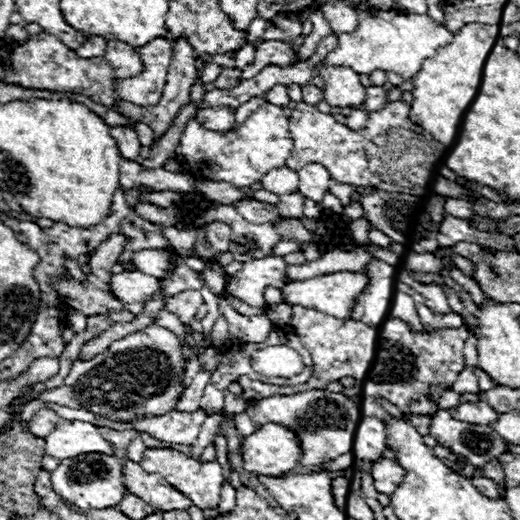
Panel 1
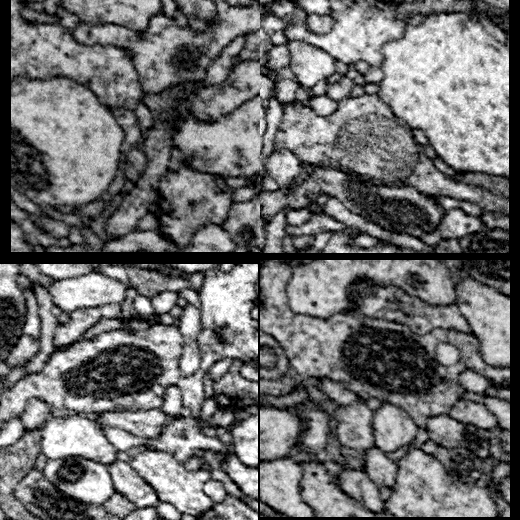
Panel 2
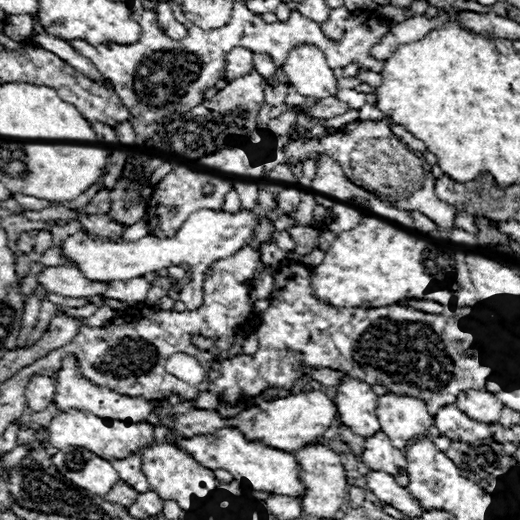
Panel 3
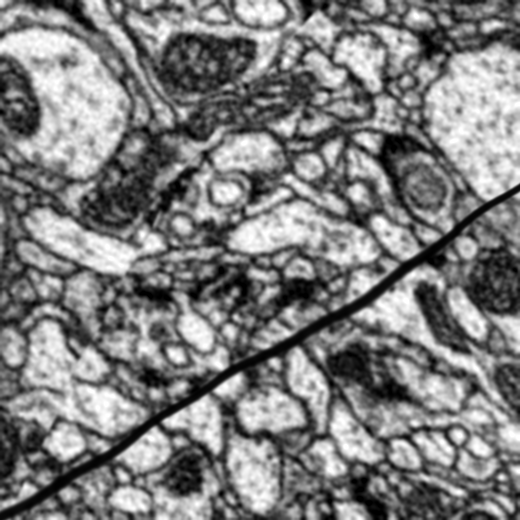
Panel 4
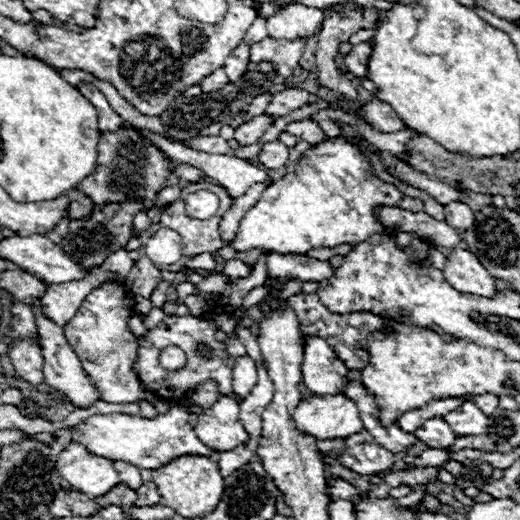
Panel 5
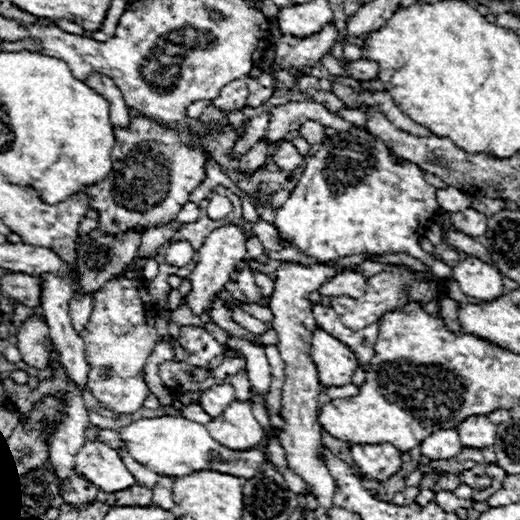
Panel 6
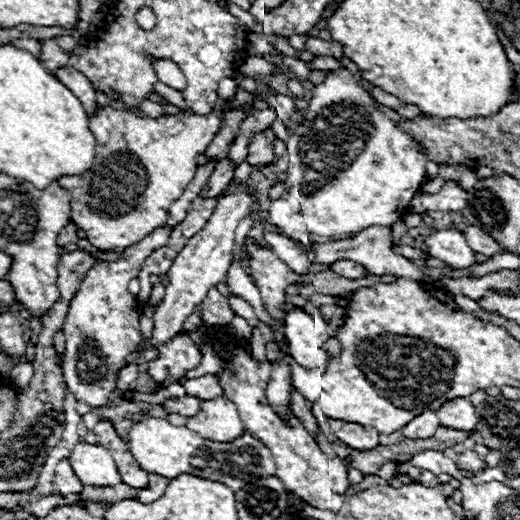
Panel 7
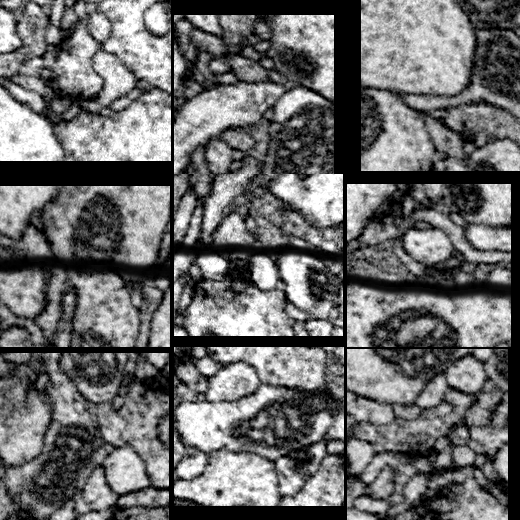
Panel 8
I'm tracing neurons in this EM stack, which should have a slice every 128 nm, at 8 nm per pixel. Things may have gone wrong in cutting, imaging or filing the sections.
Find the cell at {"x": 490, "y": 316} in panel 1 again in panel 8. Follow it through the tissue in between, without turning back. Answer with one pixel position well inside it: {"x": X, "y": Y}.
{"x": 431, "y": 247}

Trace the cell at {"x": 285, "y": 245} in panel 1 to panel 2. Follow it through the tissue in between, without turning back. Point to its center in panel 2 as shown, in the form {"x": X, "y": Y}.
{"x": 401, "y": 209}

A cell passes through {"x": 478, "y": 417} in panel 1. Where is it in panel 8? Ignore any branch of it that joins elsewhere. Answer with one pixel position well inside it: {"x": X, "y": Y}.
{"x": 469, "y": 375}

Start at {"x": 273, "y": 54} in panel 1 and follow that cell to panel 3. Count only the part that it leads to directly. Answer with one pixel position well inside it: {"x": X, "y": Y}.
{"x": 239, "y": 63}

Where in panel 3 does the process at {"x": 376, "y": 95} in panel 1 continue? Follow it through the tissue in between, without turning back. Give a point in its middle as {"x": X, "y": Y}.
{"x": 330, "y": 107}

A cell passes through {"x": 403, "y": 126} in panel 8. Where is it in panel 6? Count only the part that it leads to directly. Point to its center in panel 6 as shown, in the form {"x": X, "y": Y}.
{"x": 356, "y": 197}

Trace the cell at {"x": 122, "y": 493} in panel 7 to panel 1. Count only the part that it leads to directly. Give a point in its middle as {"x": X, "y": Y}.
{"x": 132, "y": 507}

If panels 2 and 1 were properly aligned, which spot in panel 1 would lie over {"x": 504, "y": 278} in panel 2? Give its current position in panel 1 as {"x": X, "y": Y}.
{"x": 505, "y": 279}

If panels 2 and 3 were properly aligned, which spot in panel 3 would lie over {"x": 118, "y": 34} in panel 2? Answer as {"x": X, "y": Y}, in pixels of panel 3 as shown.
{"x": 105, "y": 55}

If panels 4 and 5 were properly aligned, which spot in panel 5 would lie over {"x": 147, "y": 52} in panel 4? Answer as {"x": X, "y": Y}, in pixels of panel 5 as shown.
{"x": 105, "y": 68}

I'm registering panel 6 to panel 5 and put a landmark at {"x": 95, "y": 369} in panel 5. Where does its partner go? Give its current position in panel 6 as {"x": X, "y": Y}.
{"x": 111, "y": 375}

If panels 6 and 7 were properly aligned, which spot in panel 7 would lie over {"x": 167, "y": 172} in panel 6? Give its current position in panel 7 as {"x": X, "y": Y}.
{"x": 150, "y": 175}

